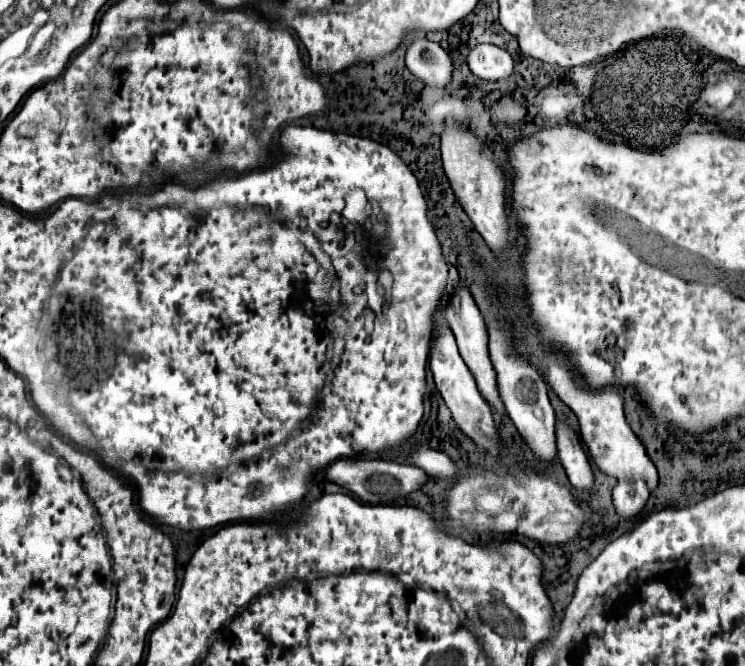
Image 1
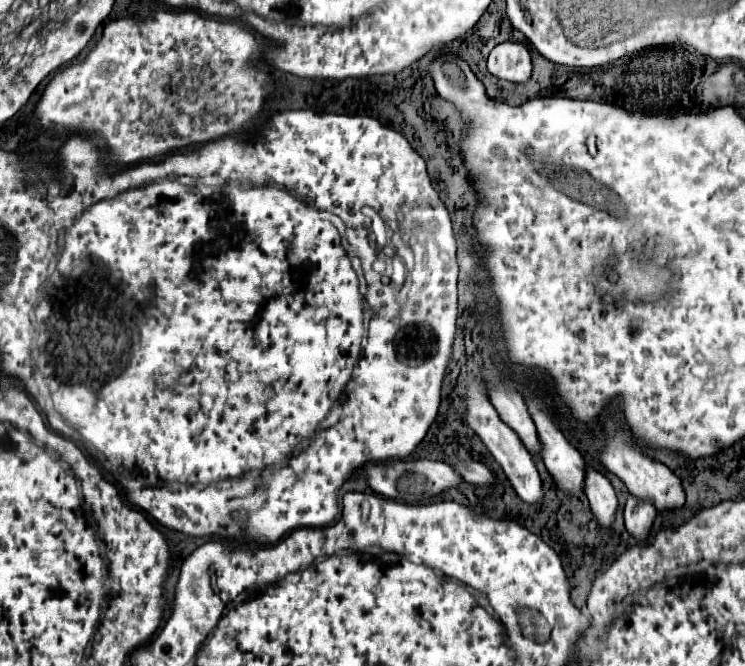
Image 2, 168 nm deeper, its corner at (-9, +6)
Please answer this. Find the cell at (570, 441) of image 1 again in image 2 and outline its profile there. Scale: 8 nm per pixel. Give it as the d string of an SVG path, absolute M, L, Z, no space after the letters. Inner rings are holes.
M586 465L584 493L590 501L590 509L596 515L598 523L608 527L614 521L614 513L618 507L616 493L614 493L610 481L600 471L596 471L592 465Z

